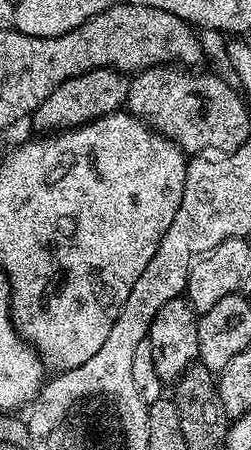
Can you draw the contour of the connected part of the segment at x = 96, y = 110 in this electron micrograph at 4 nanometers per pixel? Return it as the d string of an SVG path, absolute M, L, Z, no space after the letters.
M93 69L70 77L32 115L32 122L42 135L53 135L68 129L78 129L101 117L119 112L126 104L129 78L116 69Z

